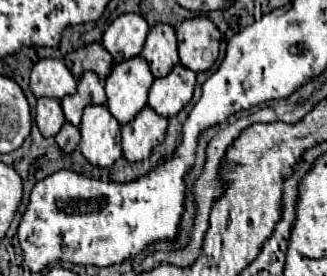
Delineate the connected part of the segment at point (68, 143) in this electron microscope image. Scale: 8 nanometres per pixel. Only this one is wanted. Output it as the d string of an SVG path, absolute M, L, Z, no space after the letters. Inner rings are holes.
M64 123L64 127L56 135L56 143L64 153L72 153L80 143L80 131L76 127L72 127L70 123Z

